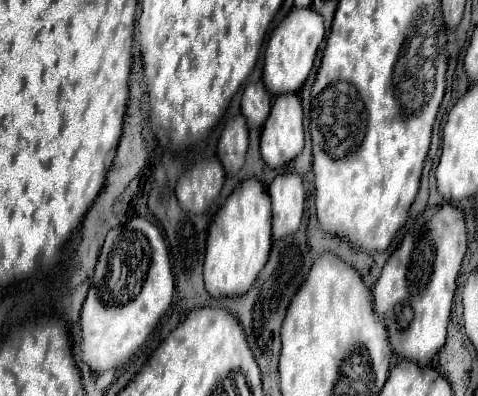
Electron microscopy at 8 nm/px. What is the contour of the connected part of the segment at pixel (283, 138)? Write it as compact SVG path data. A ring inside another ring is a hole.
M281 94L261 132L261 158L269 168L291 162L303 150L303 108L297 94Z

